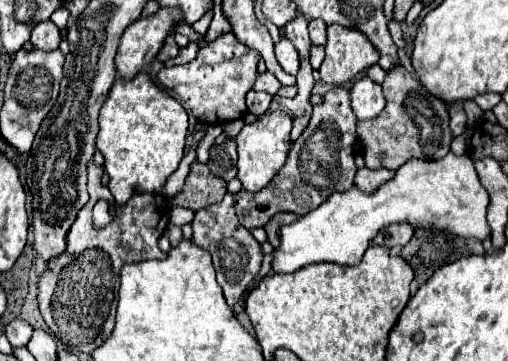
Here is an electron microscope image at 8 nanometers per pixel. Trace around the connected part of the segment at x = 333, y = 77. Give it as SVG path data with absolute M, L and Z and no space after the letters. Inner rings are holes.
M339 25L327 27L325 59L319 67L321 79L331 85L351 81L357 73L379 61L377 49L365 39L363 33L355 29L345 29Z

